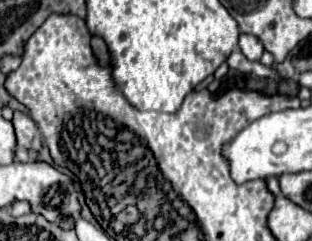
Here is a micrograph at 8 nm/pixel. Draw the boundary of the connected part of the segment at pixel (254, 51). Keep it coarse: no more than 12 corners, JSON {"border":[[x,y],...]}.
{"border":[[240,35],[240,49],[250,61],[264,53],[260,39]]}

